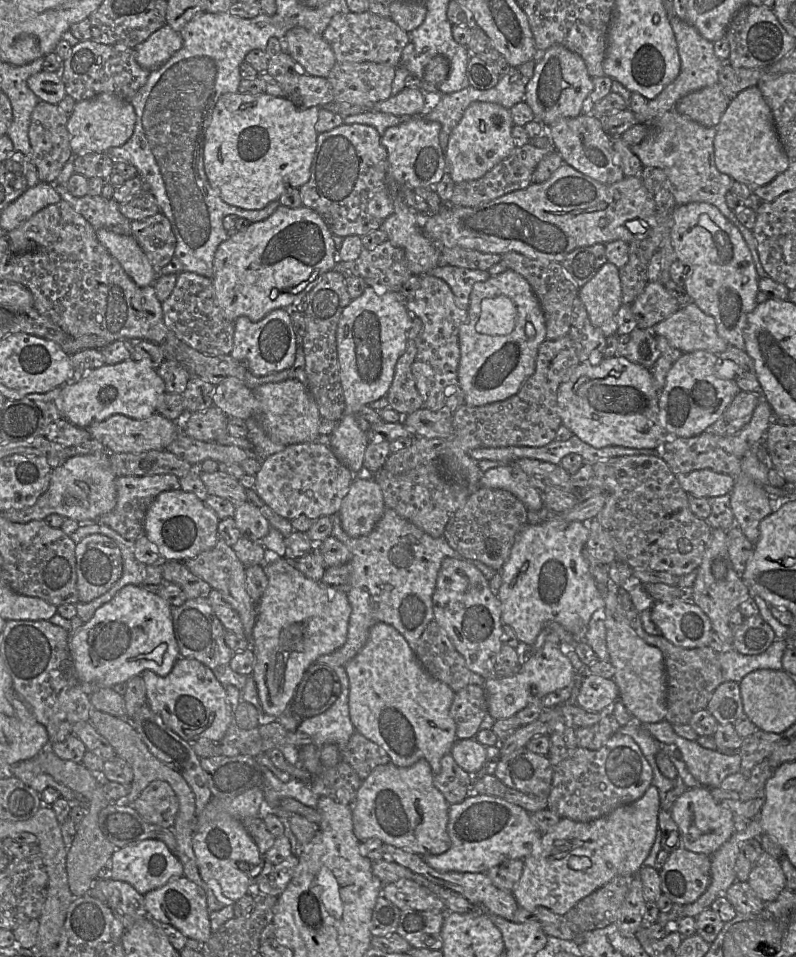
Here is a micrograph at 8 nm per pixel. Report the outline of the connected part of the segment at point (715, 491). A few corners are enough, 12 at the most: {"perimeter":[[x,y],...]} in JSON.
{"perimeter":[[710,469],[676,475],[698,498],[730,494],[735,478]]}

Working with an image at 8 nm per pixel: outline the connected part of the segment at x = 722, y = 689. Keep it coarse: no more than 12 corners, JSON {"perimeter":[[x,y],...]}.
{"perimeter":[[722,682],[706,710],[719,724],[745,714],[739,683]]}

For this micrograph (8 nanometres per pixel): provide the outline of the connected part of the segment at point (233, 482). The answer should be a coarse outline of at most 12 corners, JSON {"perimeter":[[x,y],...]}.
{"perimeter":[[219,471],[199,474],[209,495],[234,506],[248,501],[246,488]]}

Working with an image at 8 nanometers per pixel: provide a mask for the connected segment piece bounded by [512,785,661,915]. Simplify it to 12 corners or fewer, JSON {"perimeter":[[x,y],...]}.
{"perimeter":[[660,792],[598,819],[562,817],[524,858],[519,907],[566,915],[638,875]]}

